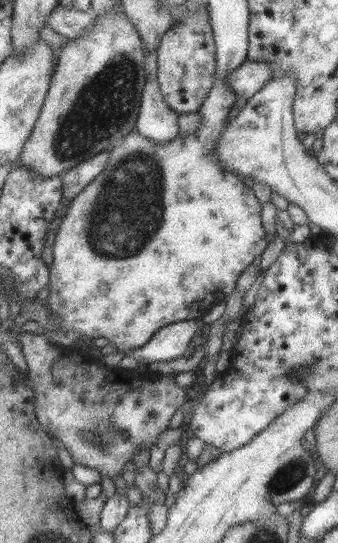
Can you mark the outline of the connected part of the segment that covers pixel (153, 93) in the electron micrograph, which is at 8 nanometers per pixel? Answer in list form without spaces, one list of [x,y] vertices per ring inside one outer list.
[[[143,49],[145,86],[141,94],[135,129],[143,138],[161,144],[171,142],[174,136],[180,136],[179,113],[168,108],[158,88],[156,53]]]

